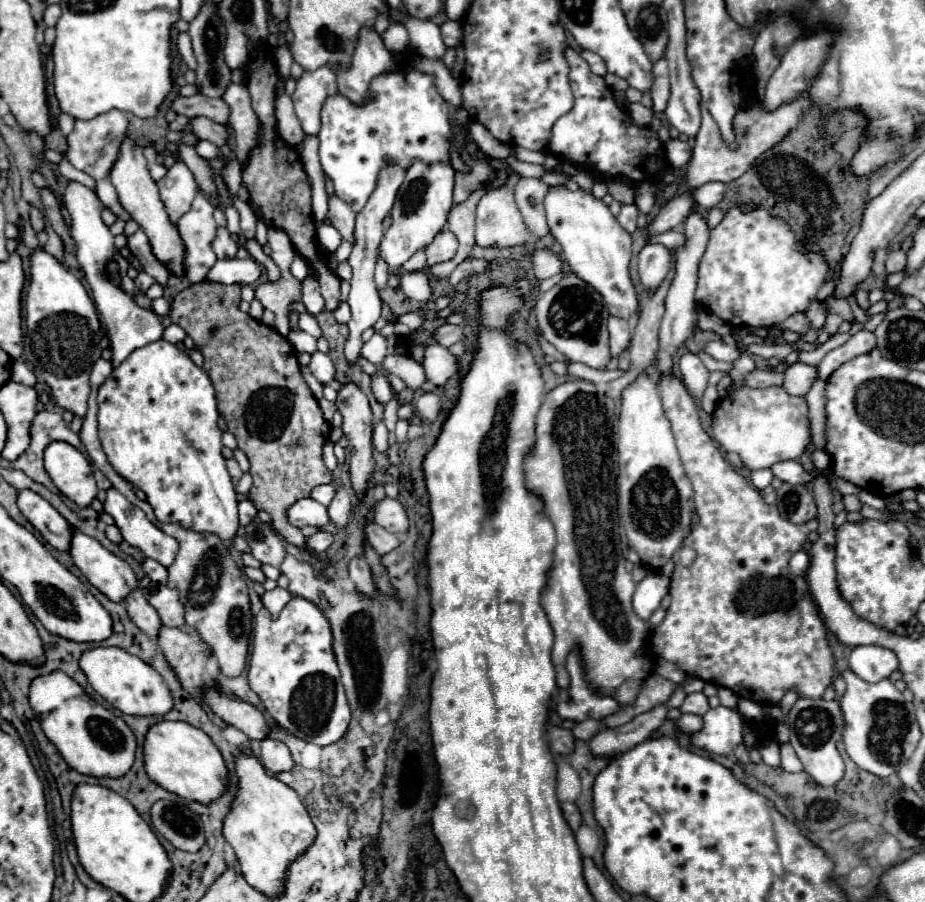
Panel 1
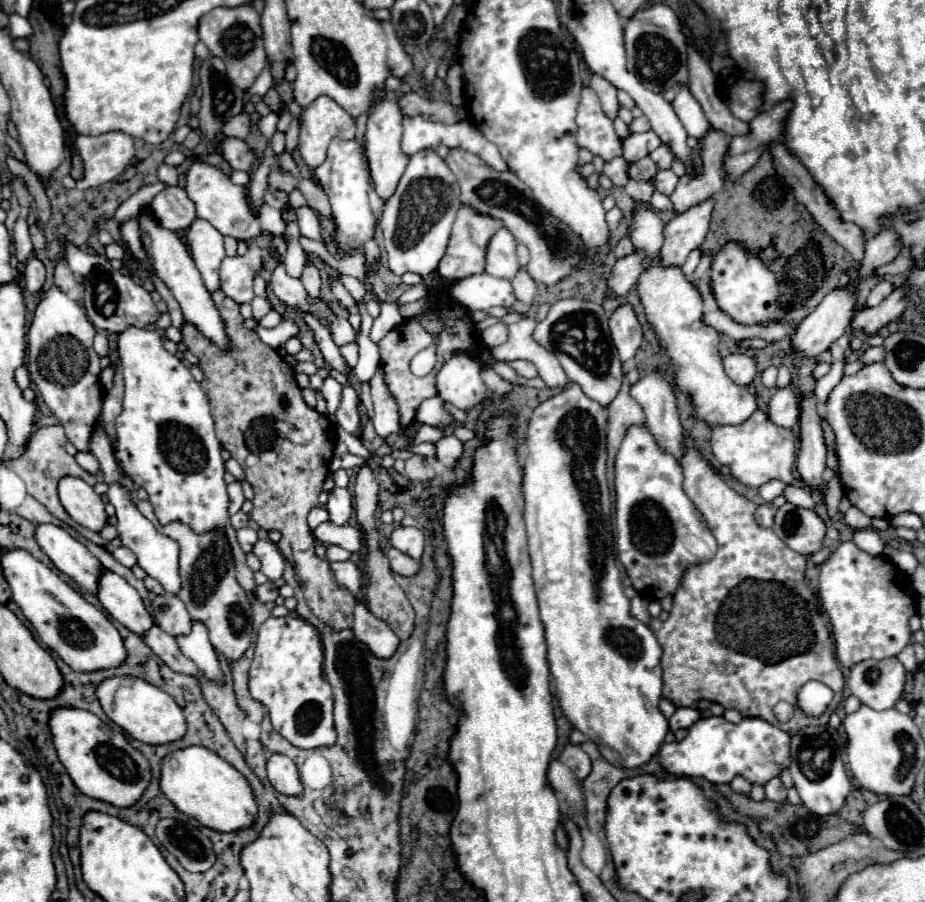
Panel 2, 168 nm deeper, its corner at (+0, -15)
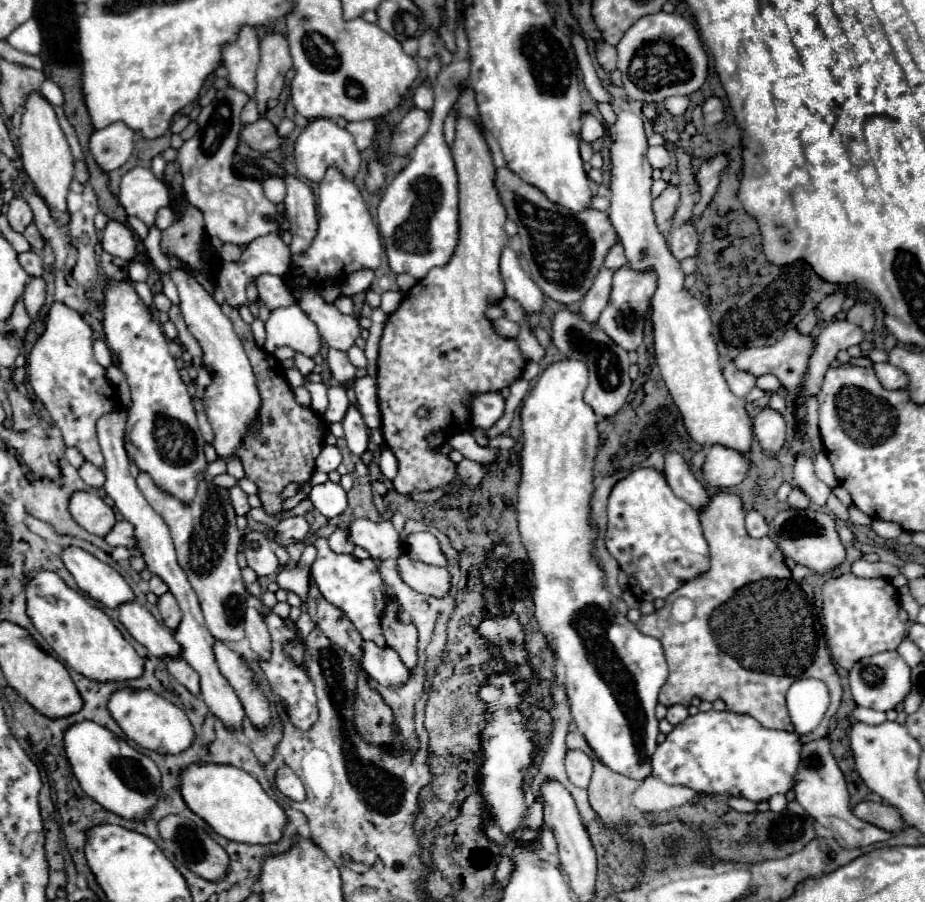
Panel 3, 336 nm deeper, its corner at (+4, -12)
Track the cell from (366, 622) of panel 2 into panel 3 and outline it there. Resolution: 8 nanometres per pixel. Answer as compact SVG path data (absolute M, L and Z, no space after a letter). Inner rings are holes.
M364 642L364 660L366 672L382 686L402 688L408 682L408 670L404 668L400 656L392 648L376 648L376 644Z

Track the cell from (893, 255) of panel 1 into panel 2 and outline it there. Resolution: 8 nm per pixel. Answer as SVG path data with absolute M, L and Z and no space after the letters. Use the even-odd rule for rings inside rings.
M880 281L874 289L872 289L872 293L870 293L870 297L868 297L868 301L866 301L866 307L874 307L874 305L880 305L890 293L892 293L892 283L890 281Z

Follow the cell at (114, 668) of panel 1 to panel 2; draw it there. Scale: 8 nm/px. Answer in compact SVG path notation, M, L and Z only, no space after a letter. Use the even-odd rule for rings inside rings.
M108 677L98 683L96 687L96 697L100 699L100 705L104 713L120 725L126 733L130 733L134 739L150 745L160 745L160 743L170 743L180 739L186 733L186 721L182 709L176 705L176 701L162 691L160 687L138 679L138 677Z

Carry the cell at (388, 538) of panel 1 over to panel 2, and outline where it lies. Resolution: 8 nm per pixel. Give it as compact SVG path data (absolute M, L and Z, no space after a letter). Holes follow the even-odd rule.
M388 549L388 551L386 551L386 557L388 557L388 561L390 561L390 569L392 569L394 573L398 573L398 575L410 577L410 575L416 575L416 571L420 569L420 563L418 563L416 559L404 555L404 553L398 551L398 549Z

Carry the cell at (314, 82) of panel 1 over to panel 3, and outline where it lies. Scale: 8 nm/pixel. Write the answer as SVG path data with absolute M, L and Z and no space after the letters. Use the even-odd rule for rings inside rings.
M318 118L308 128L304 128L304 132L296 140L294 156L296 156L298 172L304 178L308 178L310 182L316 182L316 184L324 178L324 174L326 174L328 168L336 168L348 180L354 180L356 174L358 174L358 170L360 170L360 164L362 164L362 156L360 156L356 144L354 144L354 138L344 128L336 126L328 118Z

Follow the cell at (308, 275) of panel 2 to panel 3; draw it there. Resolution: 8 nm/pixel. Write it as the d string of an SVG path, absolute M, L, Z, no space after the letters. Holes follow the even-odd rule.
M284 176L288 194L284 198L284 206L290 216L290 232L292 232L292 252L304 252L308 244L314 240L318 230L316 216L316 200L306 182L296 176Z

